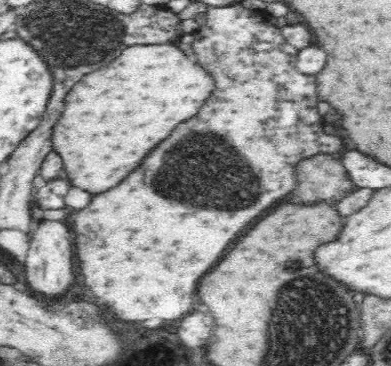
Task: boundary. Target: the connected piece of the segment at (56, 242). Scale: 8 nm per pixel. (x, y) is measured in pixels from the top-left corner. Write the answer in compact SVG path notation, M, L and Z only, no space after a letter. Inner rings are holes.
M39 220L35 230L29 234L30 243L25 255L25 278L28 285L36 292L45 296L59 296L61 293L69 292L69 284L73 282L71 274L71 230L59 220Z

